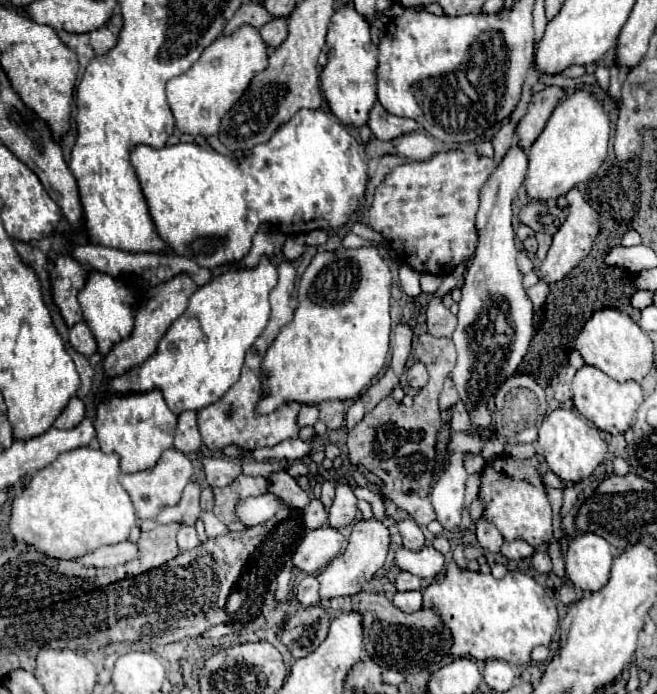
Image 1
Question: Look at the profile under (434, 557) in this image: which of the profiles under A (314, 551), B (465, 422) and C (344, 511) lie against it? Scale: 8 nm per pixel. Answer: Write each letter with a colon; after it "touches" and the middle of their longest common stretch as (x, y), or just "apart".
A: apart
B: apart
C: apart

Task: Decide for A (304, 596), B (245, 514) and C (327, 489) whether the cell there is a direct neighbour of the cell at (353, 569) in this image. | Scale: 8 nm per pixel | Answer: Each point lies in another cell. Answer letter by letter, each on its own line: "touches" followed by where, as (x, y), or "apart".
A: touches (318, 586)
B: apart
C: apart

